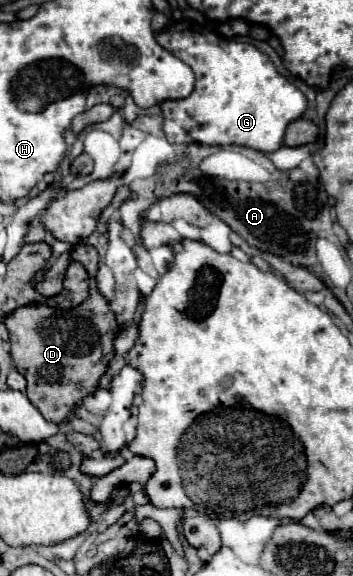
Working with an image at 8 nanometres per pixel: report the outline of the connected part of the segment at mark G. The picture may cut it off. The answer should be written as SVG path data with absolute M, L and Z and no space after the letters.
M190 20L172 22L156 34L156 40L186 62L196 76L194 90L188 98L162 102L164 134L170 142L238 144L260 152L274 152L282 146L288 122L300 118L306 110L304 94L274 68L264 52L250 44L220 38Z

